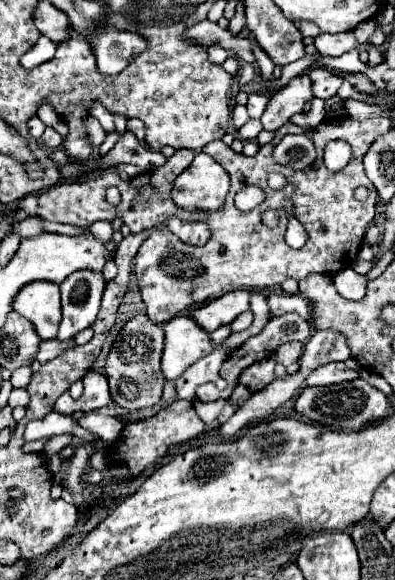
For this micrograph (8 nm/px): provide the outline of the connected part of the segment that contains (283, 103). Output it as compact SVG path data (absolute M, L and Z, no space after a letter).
M296 76L288 86L284 86L282 90L278 90L264 114L262 114L262 126L264 130L278 130L282 124L288 122L288 118L296 112L302 112L306 102L312 102L314 94L312 94L312 80L308 76Z

